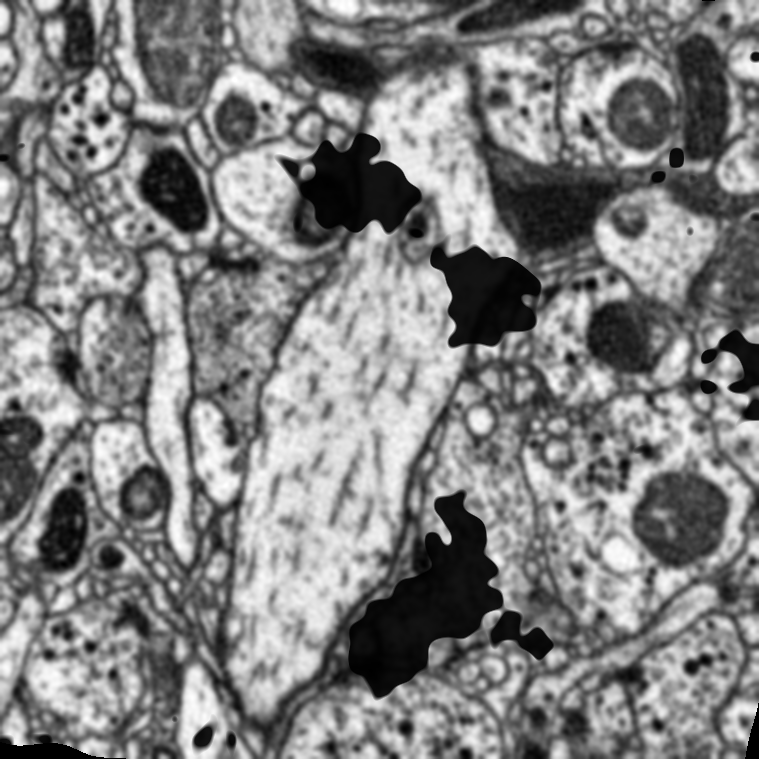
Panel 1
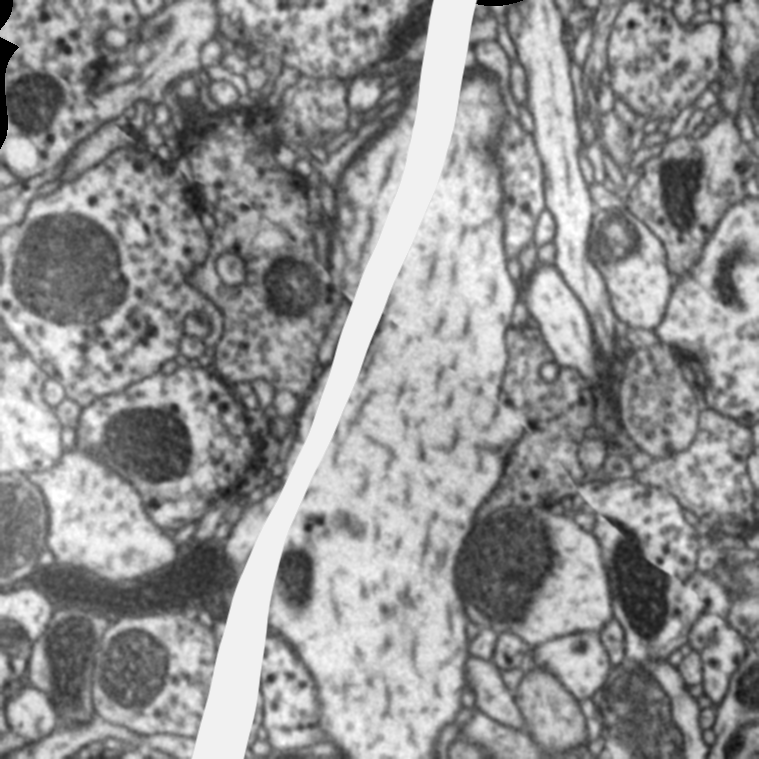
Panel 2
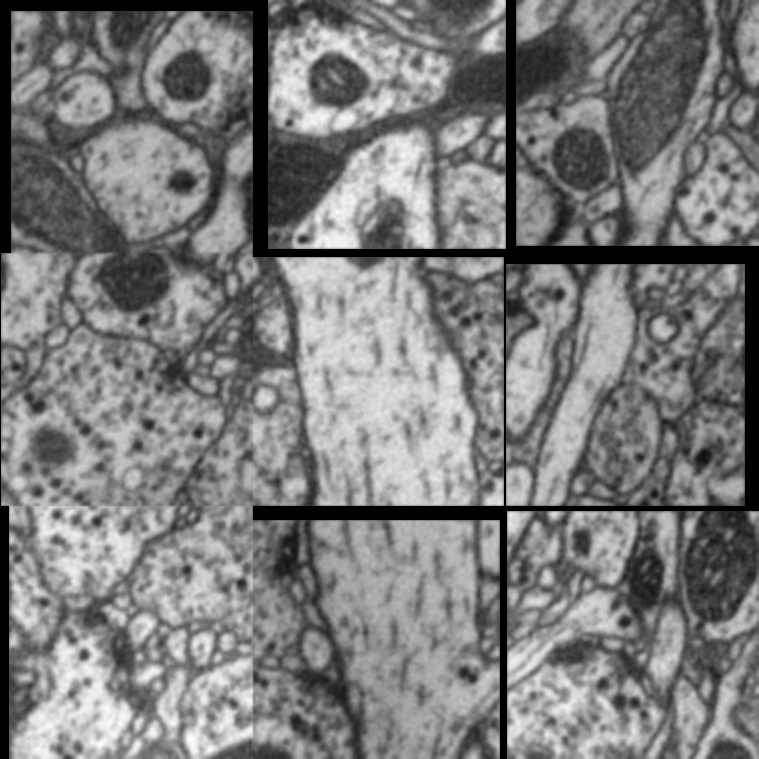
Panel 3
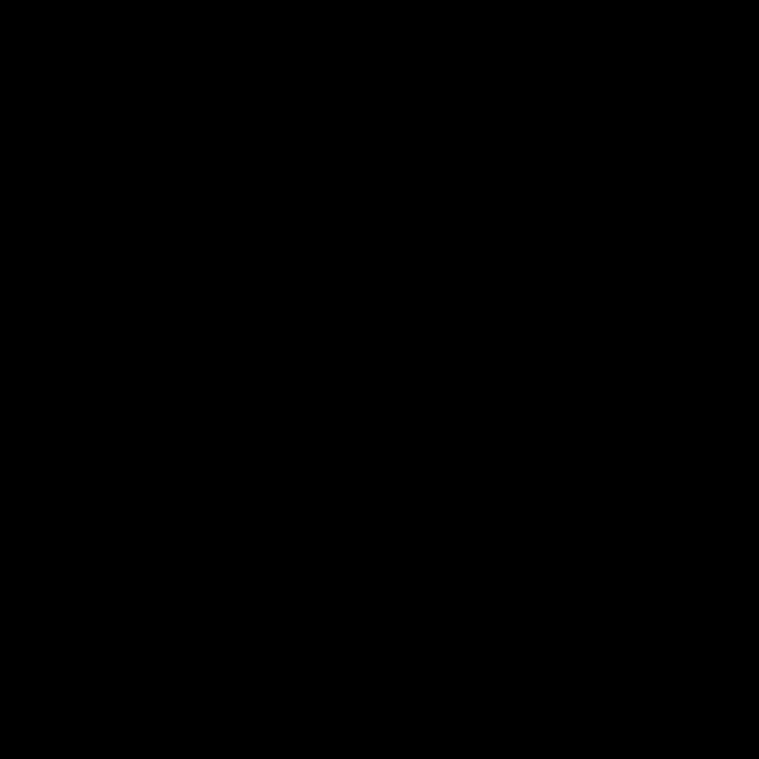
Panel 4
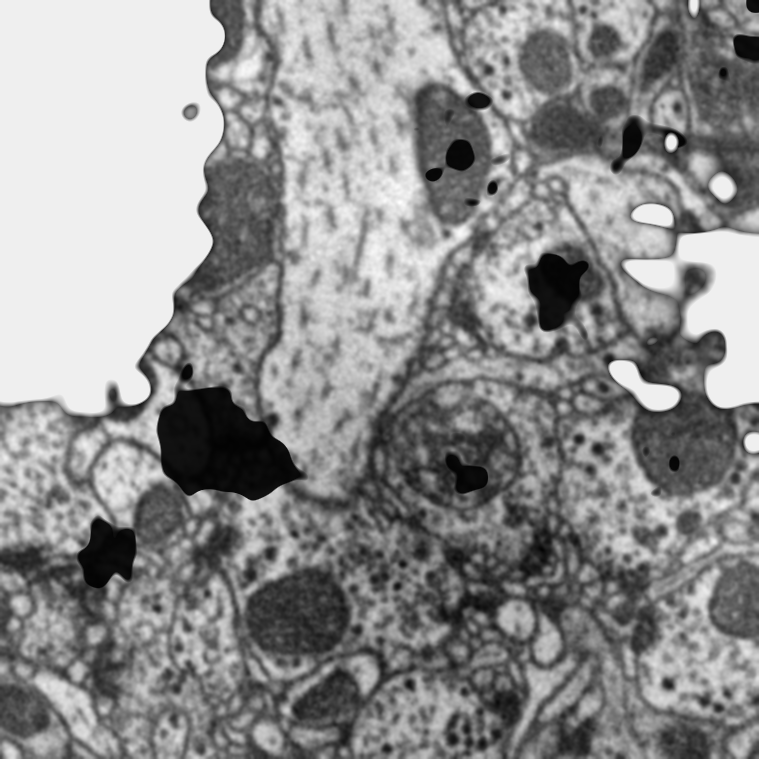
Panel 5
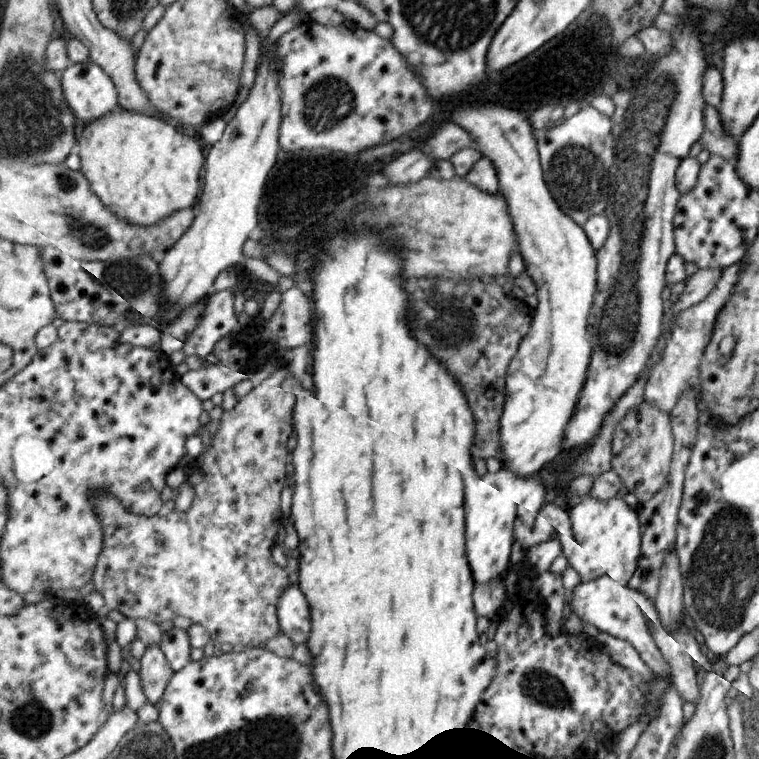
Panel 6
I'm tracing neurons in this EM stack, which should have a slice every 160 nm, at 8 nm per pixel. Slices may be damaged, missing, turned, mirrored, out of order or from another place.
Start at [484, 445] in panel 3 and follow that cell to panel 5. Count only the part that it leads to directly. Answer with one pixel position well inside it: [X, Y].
[224, 364]

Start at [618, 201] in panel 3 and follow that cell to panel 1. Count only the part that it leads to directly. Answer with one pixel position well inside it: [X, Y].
[203, 148]

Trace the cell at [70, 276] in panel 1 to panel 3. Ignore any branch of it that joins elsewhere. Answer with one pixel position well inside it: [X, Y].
[663, 371]

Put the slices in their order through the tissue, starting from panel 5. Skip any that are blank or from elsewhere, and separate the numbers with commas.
5, 2, 1, 3, 6

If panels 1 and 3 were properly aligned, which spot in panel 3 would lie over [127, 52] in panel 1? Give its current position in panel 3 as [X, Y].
[707, 108]

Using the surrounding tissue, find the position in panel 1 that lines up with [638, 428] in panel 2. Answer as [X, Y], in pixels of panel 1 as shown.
[133, 310]

